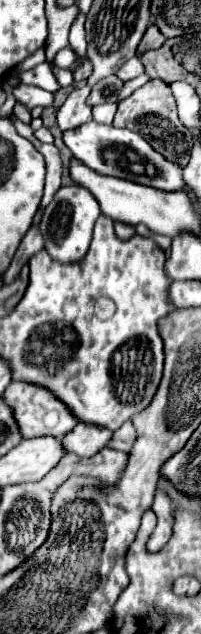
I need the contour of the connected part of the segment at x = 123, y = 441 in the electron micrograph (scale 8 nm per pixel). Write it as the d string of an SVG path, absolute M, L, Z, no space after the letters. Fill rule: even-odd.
M128 420L120 430L114 432L114 438L110 440L108 446L116 448L116 450L122 450L122 452L128 452L128 450L132 450L134 442L136 442L136 428L132 428L132 424Z

